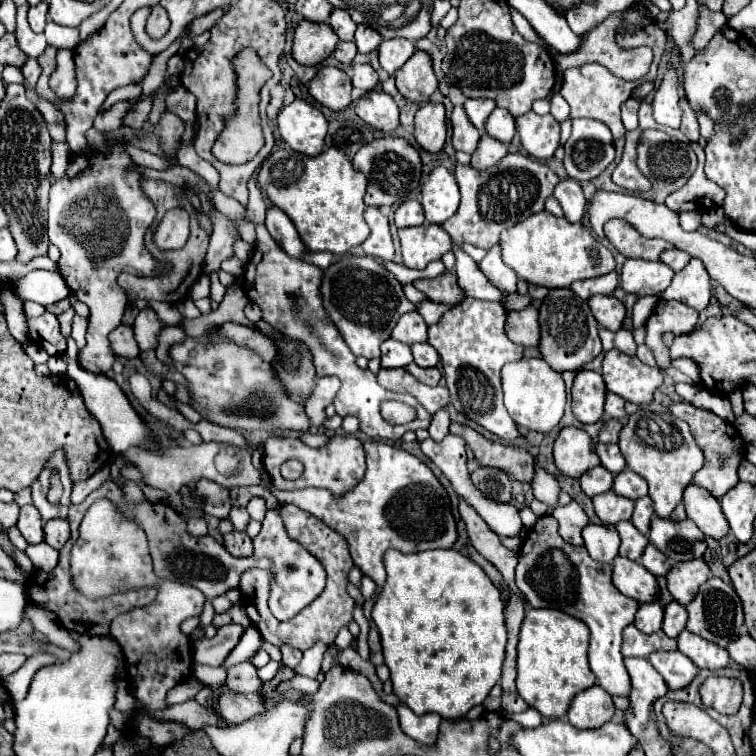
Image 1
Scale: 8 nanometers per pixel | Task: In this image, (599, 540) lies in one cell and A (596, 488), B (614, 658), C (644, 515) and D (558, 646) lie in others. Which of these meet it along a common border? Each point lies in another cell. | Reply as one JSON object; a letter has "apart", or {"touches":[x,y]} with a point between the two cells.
{"A":"apart","B":{"touches":[592,557]},"C":"apart","D":"apart"}

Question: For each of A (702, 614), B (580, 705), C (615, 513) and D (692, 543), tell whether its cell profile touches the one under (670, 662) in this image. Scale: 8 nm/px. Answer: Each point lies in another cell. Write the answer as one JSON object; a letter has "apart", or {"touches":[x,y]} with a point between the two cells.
{"A":"apart","B":"apart","C":"apart","D":"apart"}

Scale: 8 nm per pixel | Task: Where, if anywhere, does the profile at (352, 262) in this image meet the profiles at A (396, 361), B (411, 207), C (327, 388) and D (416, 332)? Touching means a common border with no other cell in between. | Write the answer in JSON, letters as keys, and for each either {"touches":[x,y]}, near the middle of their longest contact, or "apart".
{"A":{"touches":[380,344]},"B":"apart","C":"apart","D":{"touches":[400,318]}}

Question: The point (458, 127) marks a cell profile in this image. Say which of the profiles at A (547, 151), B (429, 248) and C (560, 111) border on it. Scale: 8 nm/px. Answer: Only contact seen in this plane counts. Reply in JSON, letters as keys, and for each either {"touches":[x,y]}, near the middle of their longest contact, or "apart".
{"A":"apart","B":"apart","C":"apart"}

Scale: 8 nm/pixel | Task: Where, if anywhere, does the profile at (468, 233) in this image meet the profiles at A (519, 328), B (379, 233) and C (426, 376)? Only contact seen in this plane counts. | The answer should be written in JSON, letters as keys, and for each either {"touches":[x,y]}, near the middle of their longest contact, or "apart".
{"A":"apart","B":"apart","C":"apart"}

